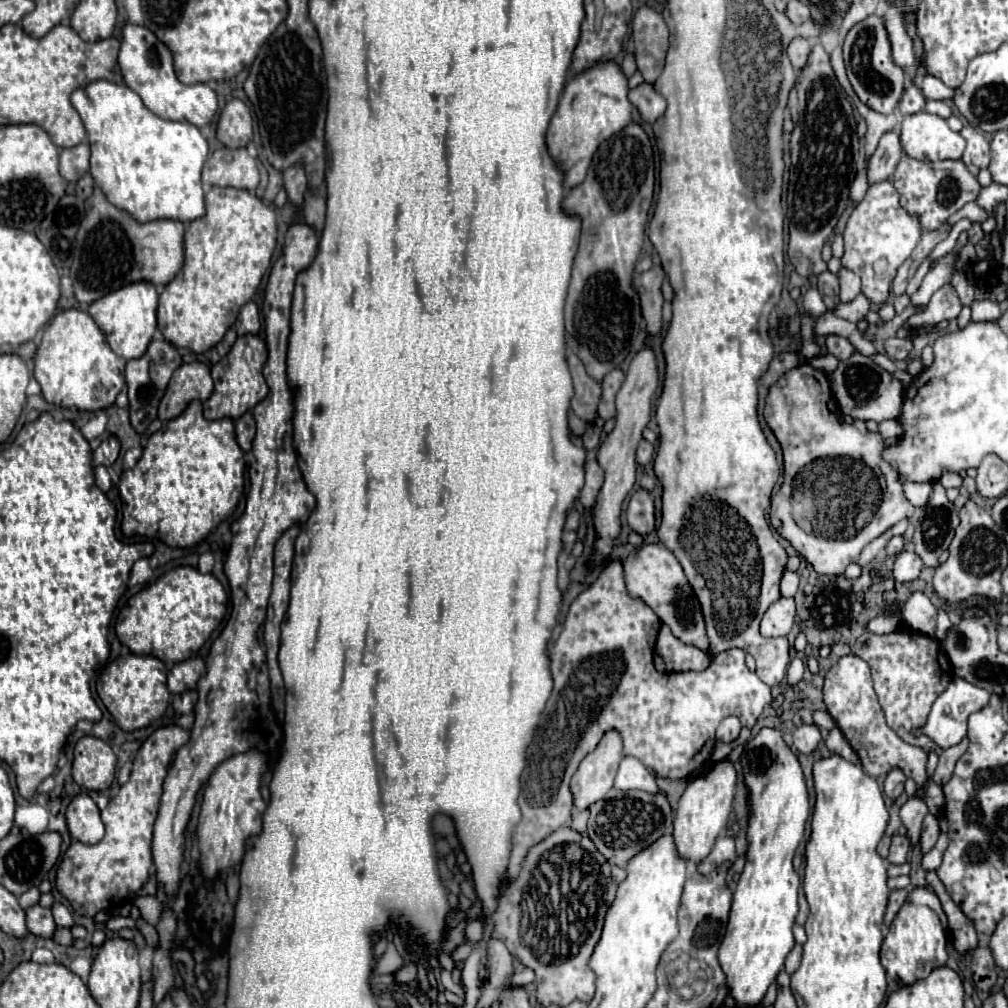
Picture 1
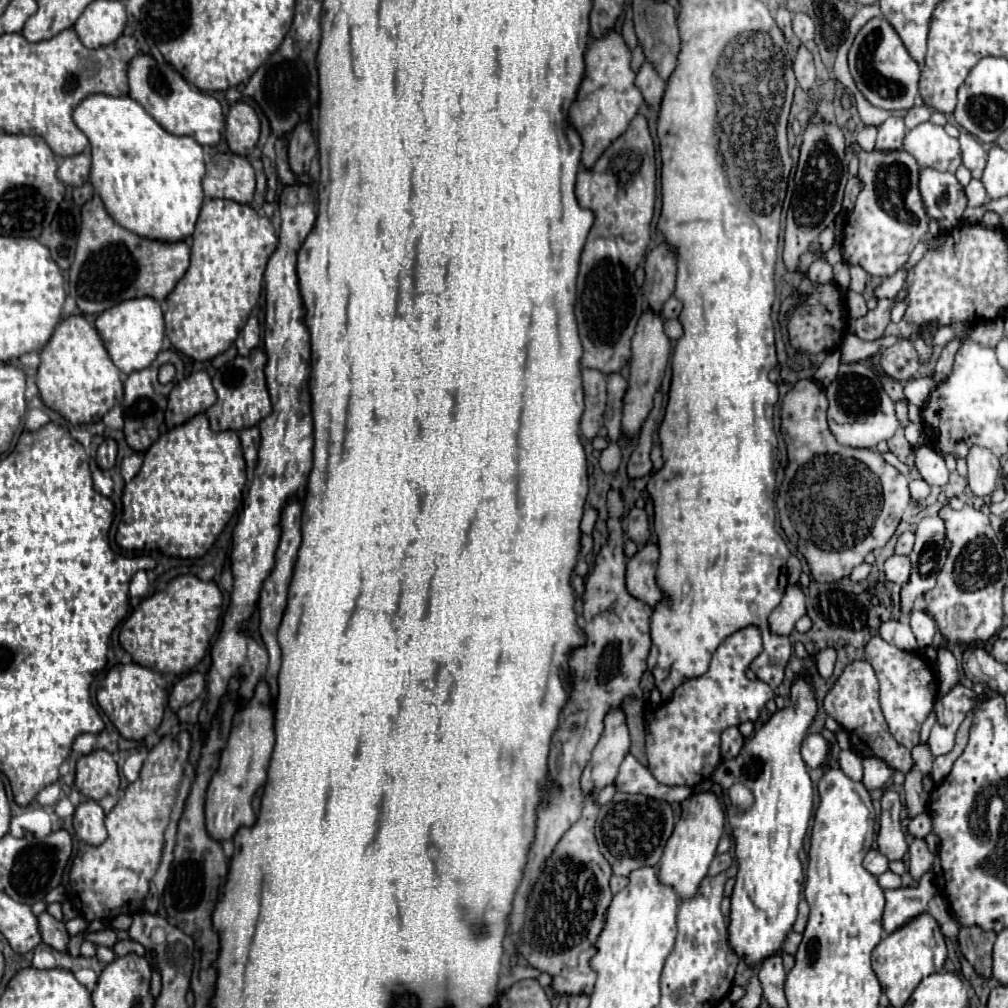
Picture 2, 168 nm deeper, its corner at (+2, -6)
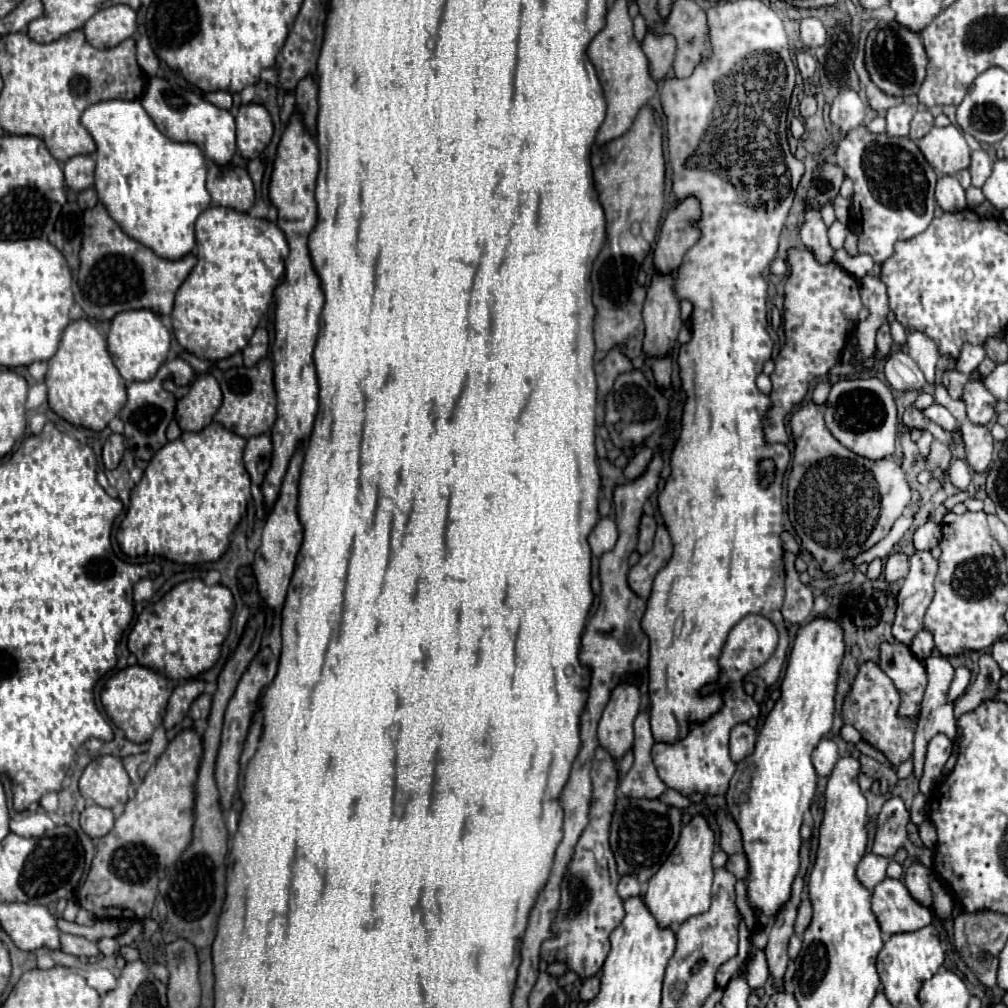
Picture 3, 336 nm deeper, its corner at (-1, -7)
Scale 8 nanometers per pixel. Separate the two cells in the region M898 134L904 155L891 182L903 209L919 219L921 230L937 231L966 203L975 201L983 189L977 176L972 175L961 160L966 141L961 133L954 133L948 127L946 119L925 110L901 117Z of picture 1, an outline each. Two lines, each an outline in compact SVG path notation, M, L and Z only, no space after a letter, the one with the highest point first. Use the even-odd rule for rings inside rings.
M925 110L900 119L898 131L903 154L919 161L961 159L966 141L954 133L946 119Z
M903 155L891 182L898 192L903 209L919 219L923 232L937 231L943 225L947 225L947 219L966 203L975 201L983 189L977 176L968 171L967 165L961 159L933 162L919 161Z

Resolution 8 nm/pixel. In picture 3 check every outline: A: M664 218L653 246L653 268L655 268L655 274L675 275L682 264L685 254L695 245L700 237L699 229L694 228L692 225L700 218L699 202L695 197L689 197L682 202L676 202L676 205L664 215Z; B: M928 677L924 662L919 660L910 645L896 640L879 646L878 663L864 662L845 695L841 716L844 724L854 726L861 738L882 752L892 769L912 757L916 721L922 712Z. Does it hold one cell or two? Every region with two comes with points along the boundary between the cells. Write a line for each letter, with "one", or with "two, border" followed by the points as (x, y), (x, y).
A: one
B: two, border (878, 663), (878, 667), (898, 692), (897, 713), (903, 718), (916, 720)

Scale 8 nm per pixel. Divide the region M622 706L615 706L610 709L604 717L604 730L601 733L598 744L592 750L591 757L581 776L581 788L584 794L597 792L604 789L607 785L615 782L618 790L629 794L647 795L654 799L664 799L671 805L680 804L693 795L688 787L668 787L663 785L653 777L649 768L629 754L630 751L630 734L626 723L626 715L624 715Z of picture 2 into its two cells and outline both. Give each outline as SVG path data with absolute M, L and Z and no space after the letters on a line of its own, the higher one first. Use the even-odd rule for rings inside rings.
M622 706L610 709L604 717L604 730L581 776L584 794L597 792L615 782L619 767L630 751L630 734Z
M626 754L615 780L618 790L629 794L647 795L654 799L664 799L671 805L680 804L693 795L688 787L668 787L653 777L649 768L634 757Z

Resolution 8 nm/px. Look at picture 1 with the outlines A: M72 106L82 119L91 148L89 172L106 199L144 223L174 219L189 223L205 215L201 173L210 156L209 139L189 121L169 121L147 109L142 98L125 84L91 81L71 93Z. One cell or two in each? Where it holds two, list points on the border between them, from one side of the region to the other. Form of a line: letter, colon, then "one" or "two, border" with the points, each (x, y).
A: one

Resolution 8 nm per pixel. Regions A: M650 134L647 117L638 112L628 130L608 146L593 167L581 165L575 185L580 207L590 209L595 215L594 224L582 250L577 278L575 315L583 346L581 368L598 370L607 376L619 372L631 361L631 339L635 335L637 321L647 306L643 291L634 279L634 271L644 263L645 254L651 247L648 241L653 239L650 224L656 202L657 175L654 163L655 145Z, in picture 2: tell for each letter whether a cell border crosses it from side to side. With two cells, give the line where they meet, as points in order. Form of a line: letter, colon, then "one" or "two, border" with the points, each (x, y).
A: one

